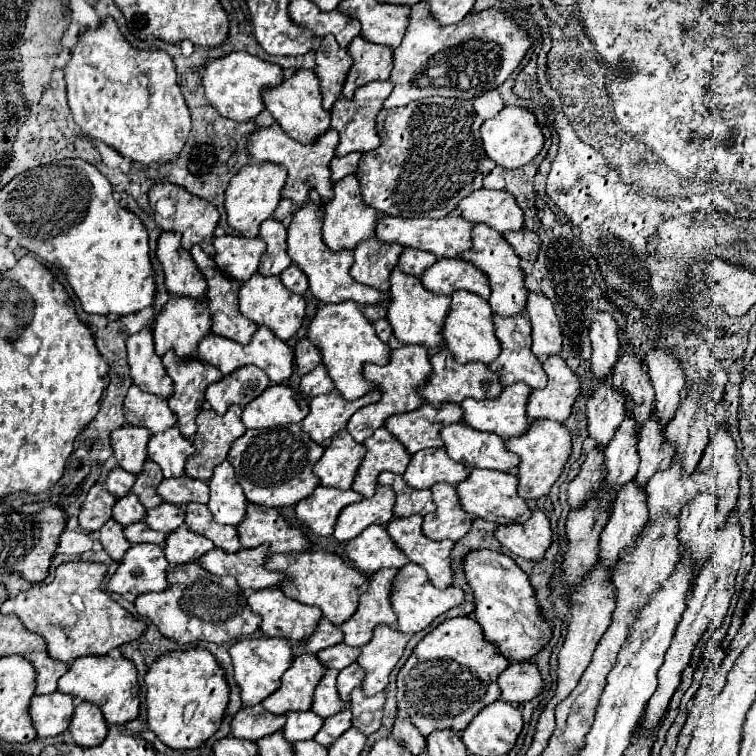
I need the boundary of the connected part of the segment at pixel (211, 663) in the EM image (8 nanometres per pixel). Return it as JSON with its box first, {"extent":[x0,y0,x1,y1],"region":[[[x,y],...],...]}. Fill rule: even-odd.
{"extent":[145,647,229,749],"region":[[[201,647],[171,651],[161,655],[145,677],[147,683],[147,725],[171,749],[201,747],[219,727],[229,703],[229,685],[223,667]],[[197,703],[197,711],[189,723],[183,721],[183,707]]]}

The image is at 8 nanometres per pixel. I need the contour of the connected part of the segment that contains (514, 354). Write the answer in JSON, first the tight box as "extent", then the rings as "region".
{"extent":[489,315,547,389],"region":[[[495,315],[493,323],[495,323],[495,335],[501,343],[501,355],[493,363],[489,363],[489,367],[493,367],[493,371],[497,371],[501,375],[501,385],[511,387],[513,383],[523,381],[531,389],[543,389],[547,385],[547,375],[531,351],[531,323],[529,323],[529,319],[523,315],[519,315],[519,317]]]}

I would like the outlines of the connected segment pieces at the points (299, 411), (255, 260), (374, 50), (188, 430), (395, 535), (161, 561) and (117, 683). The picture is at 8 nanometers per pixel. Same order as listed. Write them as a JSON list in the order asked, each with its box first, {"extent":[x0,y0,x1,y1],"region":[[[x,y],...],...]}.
[{"extent":[243,385,309,429],"region":[[[271,385],[243,409],[243,423],[251,429],[299,423],[309,413],[309,401],[287,385]]]},{"extent":[213,235,265,283],"region":[[[223,235],[215,237],[213,245],[217,249],[217,267],[241,283],[257,271],[261,255],[265,253],[265,241],[261,237],[245,239],[237,235]]]},{"extent":[343,37,393,99],"region":[[[363,37],[353,39],[349,45],[349,53],[353,57],[353,67],[347,75],[347,83],[343,87],[343,97],[353,99],[353,91],[371,81],[387,81],[393,69],[393,49],[385,45],[375,45],[365,41]]]},{"extent":[163,351,223,439],"region":[[[173,351],[163,355],[163,365],[175,387],[175,393],[169,397],[169,407],[177,415],[181,435],[191,439],[195,435],[195,417],[205,403],[205,389],[209,383],[217,383],[223,375],[217,367],[211,367],[205,361],[177,359]]]},{"extent":[387,515,455,589],"region":[[[411,515],[409,519],[393,519],[387,525],[387,531],[391,539],[397,543],[397,547],[417,565],[421,565],[429,581],[437,589],[445,589],[453,585],[455,571],[451,567],[451,549],[455,547],[455,541],[445,539],[445,541],[433,541],[427,539],[421,531],[423,517]]]},{"extent":[109,545,169,601],"region":[[[133,545],[125,559],[121,561],[117,573],[109,581],[113,593],[123,595],[127,601],[135,601],[139,595],[149,591],[165,591],[169,563],[165,559],[163,547],[157,545]]]},{"extent":[59,655,141,725],"region":[[[103,655],[103,657],[75,659],[71,663],[69,671],[59,679],[59,691],[67,693],[67,695],[73,695],[79,701],[97,703],[109,725],[129,723],[129,721],[139,717],[141,687],[139,687],[139,681],[137,681],[137,669],[125,657],[113,659],[109,655]]]}]

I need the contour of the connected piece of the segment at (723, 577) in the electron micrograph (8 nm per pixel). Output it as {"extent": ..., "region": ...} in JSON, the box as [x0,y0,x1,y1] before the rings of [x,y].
{"extent":[641,509,743,735],"region":[[[737,509],[731,511],[731,515],[727,517],[727,521],[715,531],[715,539],[713,539],[713,553],[707,557],[707,563],[703,565],[703,569],[699,571],[699,575],[693,581],[693,593],[689,597],[687,609],[683,613],[683,619],[673,635],[673,641],[669,645],[669,651],[665,653],[665,661],[659,669],[659,685],[657,691],[653,693],[653,697],[649,699],[647,707],[645,707],[645,717],[643,717],[643,727],[641,733],[647,735],[649,731],[653,731],[653,727],[659,725],[659,721],[663,719],[669,699],[675,693],[675,689],[679,687],[681,681],[681,673],[687,667],[689,659],[691,659],[691,651],[697,645],[697,641],[701,639],[701,635],[705,633],[707,625],[711,619],[715,617],[725,617],[727,609],[729,609],[729,601],[733,597],[733,585],[735,585],[735,577],[737,577],[737,569],[741,563],[741,551],[743,551],[743,533],[741,533],[741,523],[739,523],[739,515]]]}

